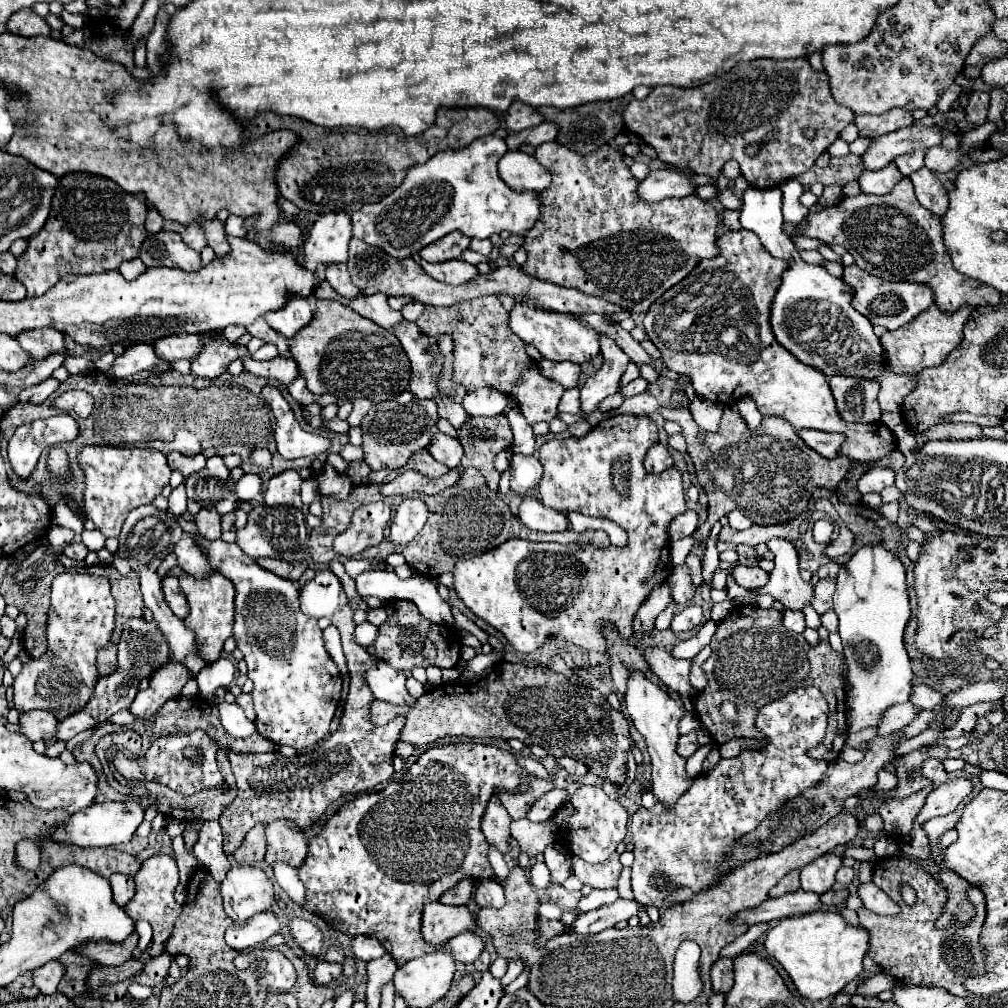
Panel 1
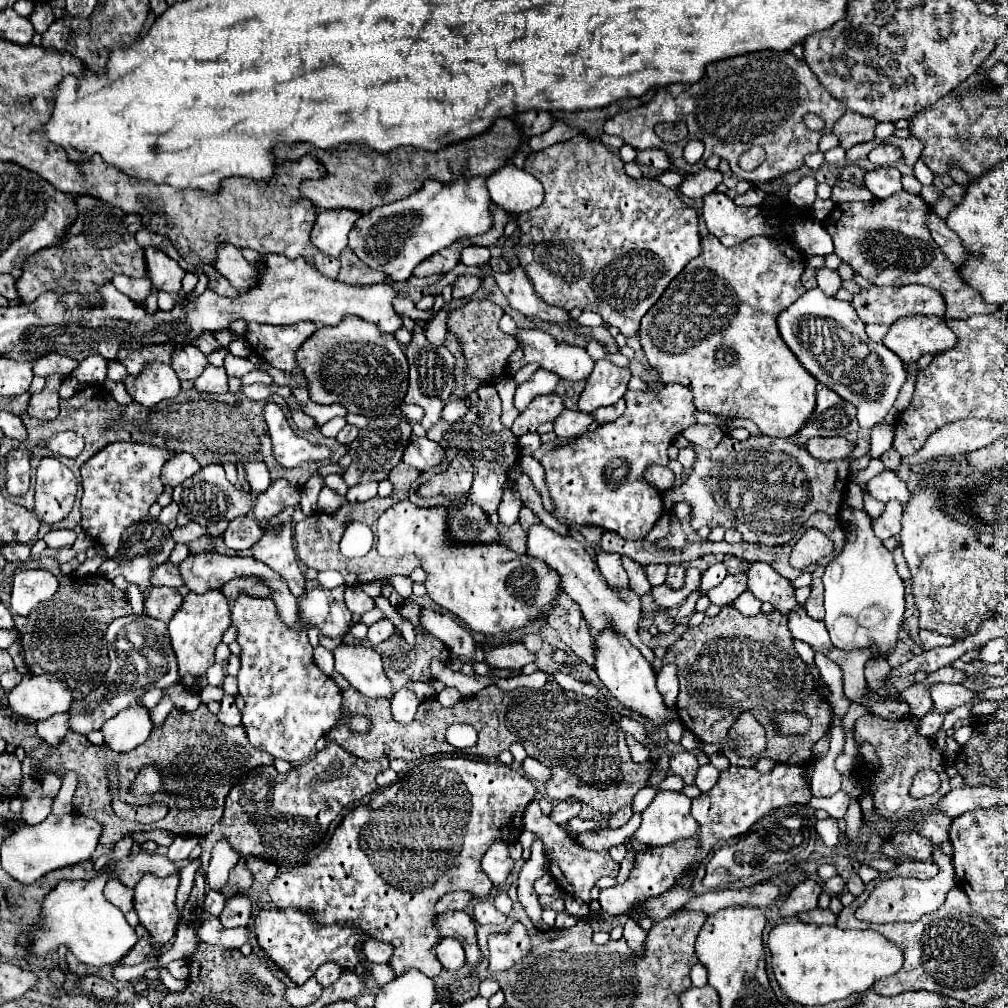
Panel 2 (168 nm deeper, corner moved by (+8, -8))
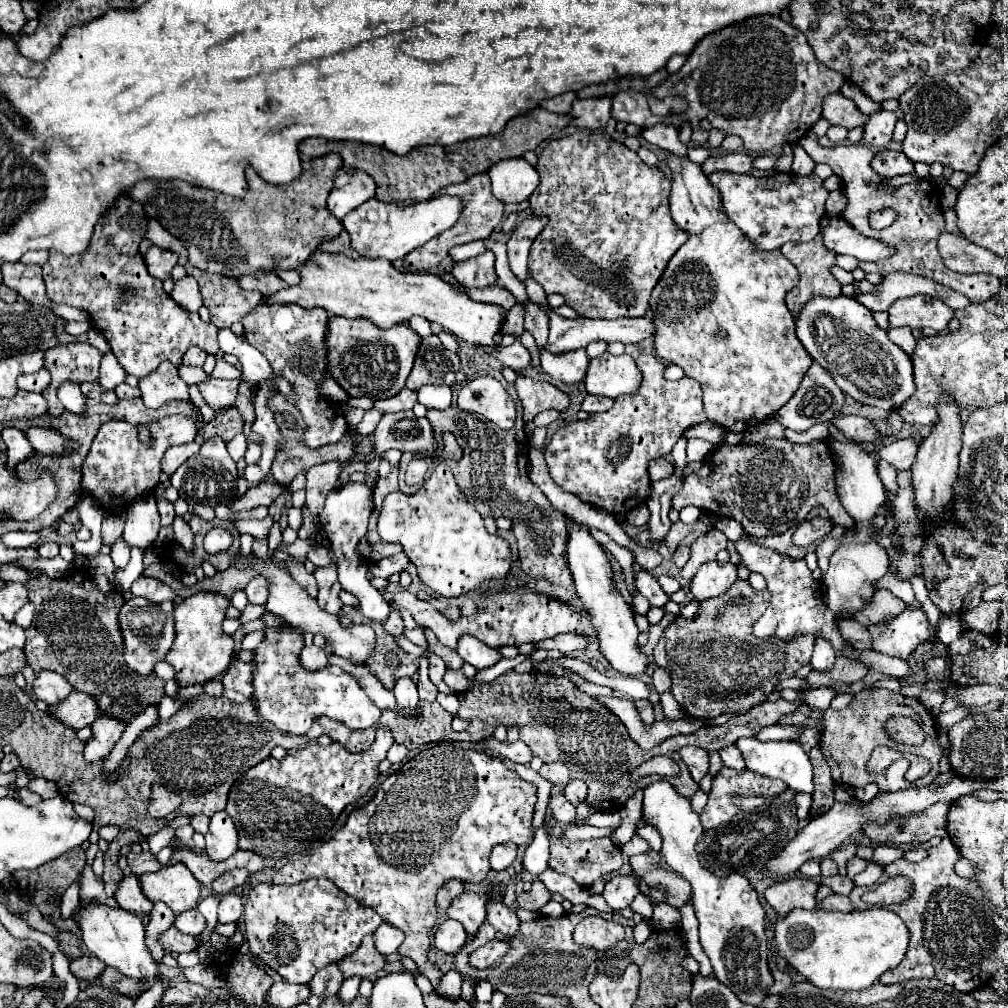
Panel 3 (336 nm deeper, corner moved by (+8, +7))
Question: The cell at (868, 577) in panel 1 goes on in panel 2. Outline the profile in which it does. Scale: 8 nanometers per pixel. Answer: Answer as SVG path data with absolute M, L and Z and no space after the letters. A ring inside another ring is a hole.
M845 509L843 519L847 519L847 541L843 553L839 553L825 569L823 585L825 585L825 625L831 635L831 643L839 649L873 649L871 657L889 657L899 643L899 631L903 625L905 613L905 583L897 573L893 555L883 547L883 543L873 535L871 517L865 511Z

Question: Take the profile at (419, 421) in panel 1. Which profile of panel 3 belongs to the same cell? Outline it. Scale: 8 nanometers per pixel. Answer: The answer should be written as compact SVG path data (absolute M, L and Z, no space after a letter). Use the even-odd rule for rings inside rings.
M327 462L323 466L315 466L307 472L307 508L313 516L317 516L323 510L325 496L335 488L339 478L339 462Z

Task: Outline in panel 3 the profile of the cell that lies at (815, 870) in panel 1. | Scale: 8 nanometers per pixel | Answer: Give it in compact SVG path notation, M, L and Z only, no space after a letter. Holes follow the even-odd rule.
M795 876L783 882L775 882L773 886L769 886L765 890L765 900L767 904L779 914L779 916L787 916L791 910L795 908L805 908L805 910L813 910L817 900L815 900L815 892L817 886L813 880Z

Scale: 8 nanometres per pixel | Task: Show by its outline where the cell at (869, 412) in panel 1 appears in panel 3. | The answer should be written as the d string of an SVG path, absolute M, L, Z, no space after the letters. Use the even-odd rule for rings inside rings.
M811 364L811 368L805 372L795 396L777 412L777 420L791 430L803 432L807 428L811 428L817 422L829 422L835 416L841 414L841 408L845 404L845 396L841 392L841 388L837 388L835 380L831 380L831 376L827 376L827 370L821 368L819 364Z

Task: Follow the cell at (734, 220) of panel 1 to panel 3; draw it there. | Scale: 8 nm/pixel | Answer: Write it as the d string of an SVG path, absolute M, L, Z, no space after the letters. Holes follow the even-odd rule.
M713 172L709 180L721 192L729 220L733 220L753 244L763 244L765 252L777 250L785 242L813 240L821 232L827 190L817 174L775 174L769 178L757 178L747 174Z

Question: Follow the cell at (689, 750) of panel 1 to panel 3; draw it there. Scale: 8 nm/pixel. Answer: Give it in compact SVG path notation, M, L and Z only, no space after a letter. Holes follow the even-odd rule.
M687 746L679 754L681 754L683 762L687 764L691 778L695 782L701 782L701 778L709 772L709 754L703 748L697 748L697 746Z

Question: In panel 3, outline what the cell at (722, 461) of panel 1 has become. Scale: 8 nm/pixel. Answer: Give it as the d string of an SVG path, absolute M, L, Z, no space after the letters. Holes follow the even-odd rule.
M767 440L763 448L721 444L719 452L715 450L699 472L685 476L681 492L673 496L673 508L681 510L693 504L705 512L741 522L745 532L753 538L765 538L799 526L811 508L825 506L831 508L831 518L837 518L839 526L849 530L855 520L839 502L835 492L835 464L829 456L831 450L821 440L809 444Z

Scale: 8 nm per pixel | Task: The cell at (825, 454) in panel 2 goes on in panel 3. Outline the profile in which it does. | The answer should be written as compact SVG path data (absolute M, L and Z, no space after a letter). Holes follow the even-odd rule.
M837 416L837 418L833 418L833 424L837 426L837 430L843 436L853 438L855 442L879 442L881 440L881 432L867 418Z

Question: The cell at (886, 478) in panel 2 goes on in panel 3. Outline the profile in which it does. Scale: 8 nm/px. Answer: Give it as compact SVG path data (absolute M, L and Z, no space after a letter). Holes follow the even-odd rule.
M899 438L889 446L883 446L879 450L879 456L893 464L897 470L909 470L911 464L915 462L917 450L919 450L919 440L915 438Z

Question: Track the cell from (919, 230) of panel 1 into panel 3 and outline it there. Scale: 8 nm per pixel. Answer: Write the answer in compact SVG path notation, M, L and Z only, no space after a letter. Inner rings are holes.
M809 130L807 136L803 136L801 146L805 148L805 152L815 162L829 164L833 174L843 178L843 192L847 196L847 206L845 206L841 216L853 228L857 228L859 232L865 232L867 236L877 236L879 240L883 238L889 244L895 244L895 248L897 248L895 256L891 260L885 260L883 264L859 264L859 268L863 272L877 272L881 276L887 276L891 272L907 272L907 274L923 276L923 278L929 278L937 284L949 286L949 288L965 294L975 304L991 300L999 292L1001 284L995 276L989 276L989 274L959 274L959 272L951 272L943 264L941 254L937 250L937 240L939 240L939 234L945 226L945 218L943 218L943 210L941 210L941 204L939 204L939 188L935 184L921 180L921 182L913 182L913 184L903 184L899 188L885 188L883 186L885 178L879 176L871 168L871 158L873 158L871 148L867 148L863 144L847 144L847 146L839 144L839 146L825 148L817 142L815 132ZM885 208L895 210L897 218L889 228L885 228L881 232L875 232L869 226L869 214L877 212L877 210L885 210Z

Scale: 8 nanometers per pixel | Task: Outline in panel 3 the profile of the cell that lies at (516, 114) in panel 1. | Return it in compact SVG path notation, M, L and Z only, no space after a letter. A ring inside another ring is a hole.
M565 92L561 96L543 100L543 104L539 104L539 106L545 108L545 110L549 110L549 112L555 112L555 114L567 114L571 110L571 104L573 104L575 98L577 98L575 92Z

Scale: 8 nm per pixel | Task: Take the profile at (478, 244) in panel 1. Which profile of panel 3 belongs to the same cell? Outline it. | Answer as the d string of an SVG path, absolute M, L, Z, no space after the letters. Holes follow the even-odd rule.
M471 242L471 244L461 244L461 246L455 246L451 248L449 256L453 262L463 262L463 260L469 260L473 256L479 256L485 252L485 246L483 242Z

